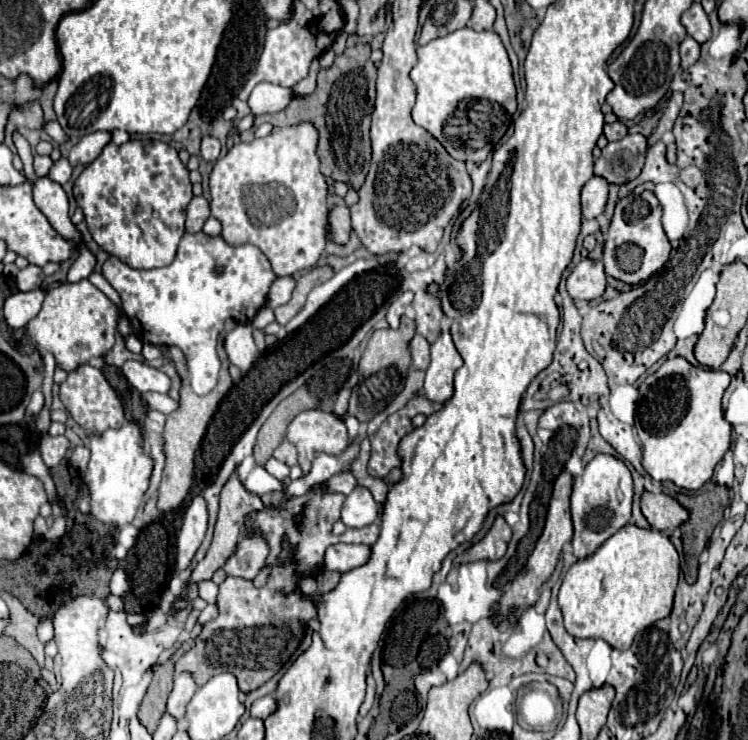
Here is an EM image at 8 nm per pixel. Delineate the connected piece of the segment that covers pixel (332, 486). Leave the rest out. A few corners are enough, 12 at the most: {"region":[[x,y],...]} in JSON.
{"region":[[339,473],[325,483],[325,491],[349,495],[357,481]]}

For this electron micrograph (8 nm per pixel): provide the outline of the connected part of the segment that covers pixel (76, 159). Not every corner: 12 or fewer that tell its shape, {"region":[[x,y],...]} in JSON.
{"region":[[109,131],[85,135],[69,153],[71,165],[89,165],[111,141]]}

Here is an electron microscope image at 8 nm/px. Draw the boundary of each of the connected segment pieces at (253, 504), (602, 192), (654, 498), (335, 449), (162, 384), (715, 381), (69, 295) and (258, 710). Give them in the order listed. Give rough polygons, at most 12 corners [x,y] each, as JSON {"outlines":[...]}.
{"outlines":[[[237,475],[221,491],[219,517],[195,583],[211,579],[235,551],[245,515],[263,509]],[[591,177],[581,191],[585,219],[595,219],[607,203],[609,183]],[[665,493],[641,495],[641,511],[657,531],[687,521],[689,513]],[[319,409],[299,413],[287,439],[299,443],[303,473],[321,451],[349,445],[345,423]],[[143,361],[123,363],[123,375],[139,393],[169,393],[171,379]],[[667,359],[639,385],[655,481],[699,489],[731,447],[725,371]],[[91,285],[47,289],[27,333],[73,371],[113,347],[119,311]],[[273,695],[257,699],[251,717],[267,719],[275,711]]]}

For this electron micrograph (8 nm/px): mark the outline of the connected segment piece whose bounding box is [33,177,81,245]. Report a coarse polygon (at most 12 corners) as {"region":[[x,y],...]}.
{"region":[[47,177],[33,185],[35,205],[55,231],[79,245],[63,187]]}

